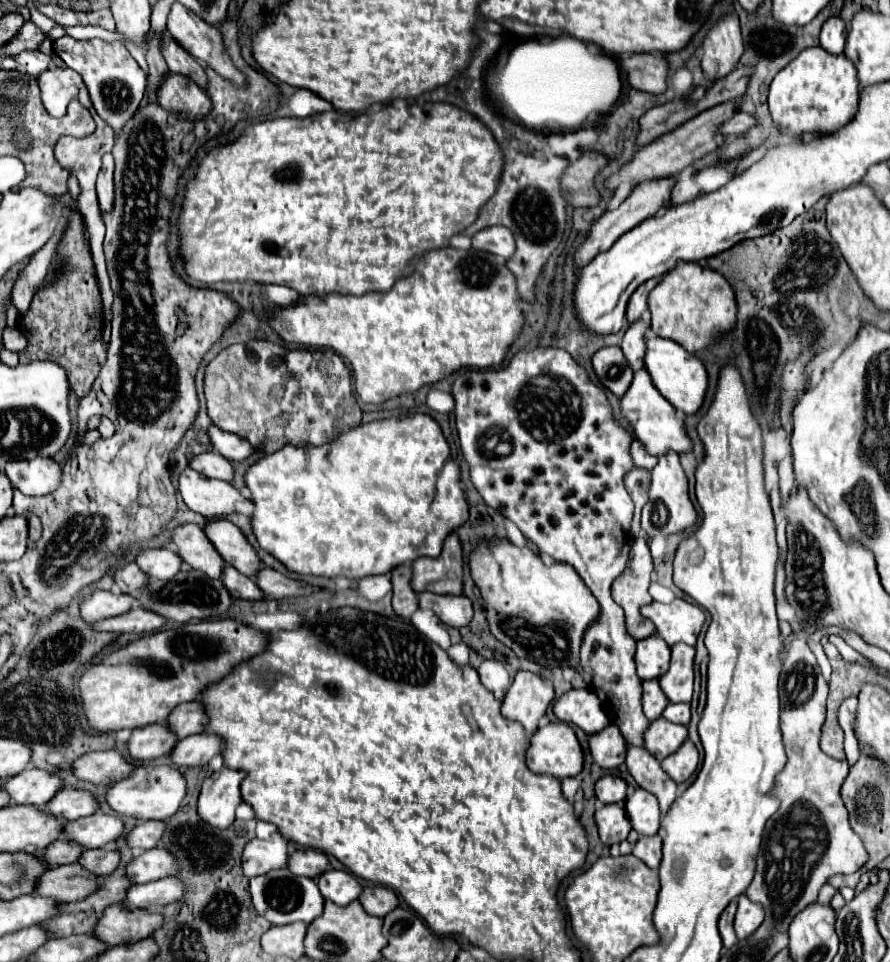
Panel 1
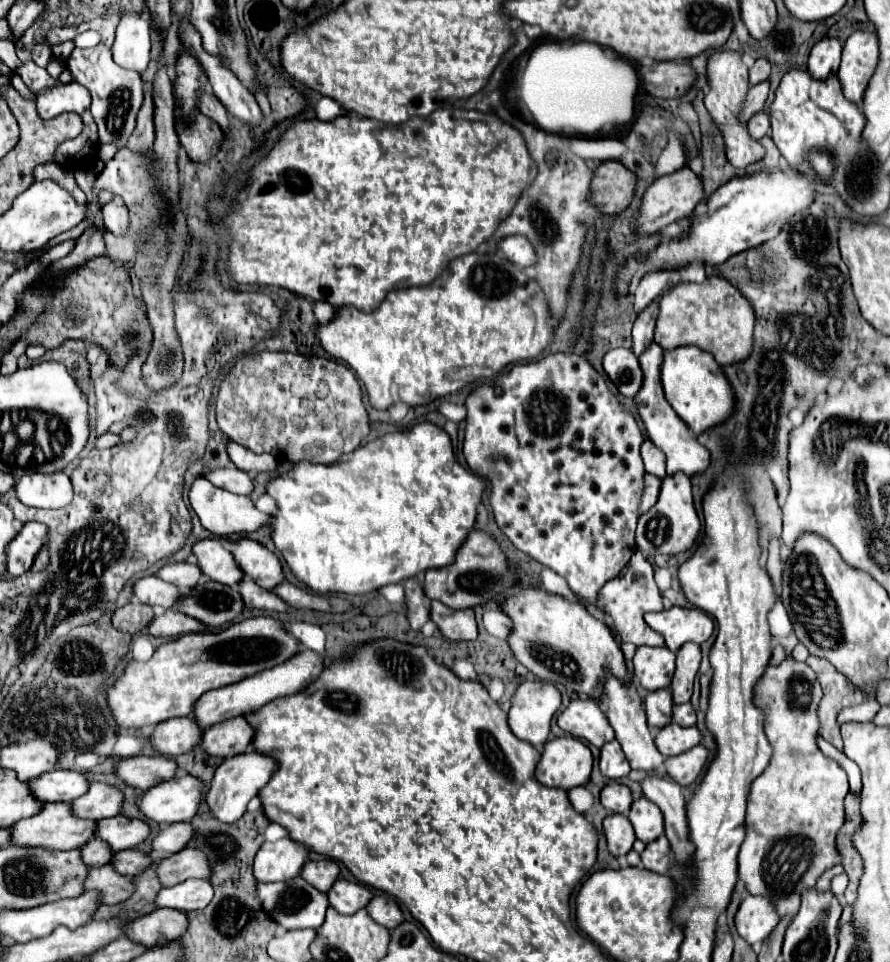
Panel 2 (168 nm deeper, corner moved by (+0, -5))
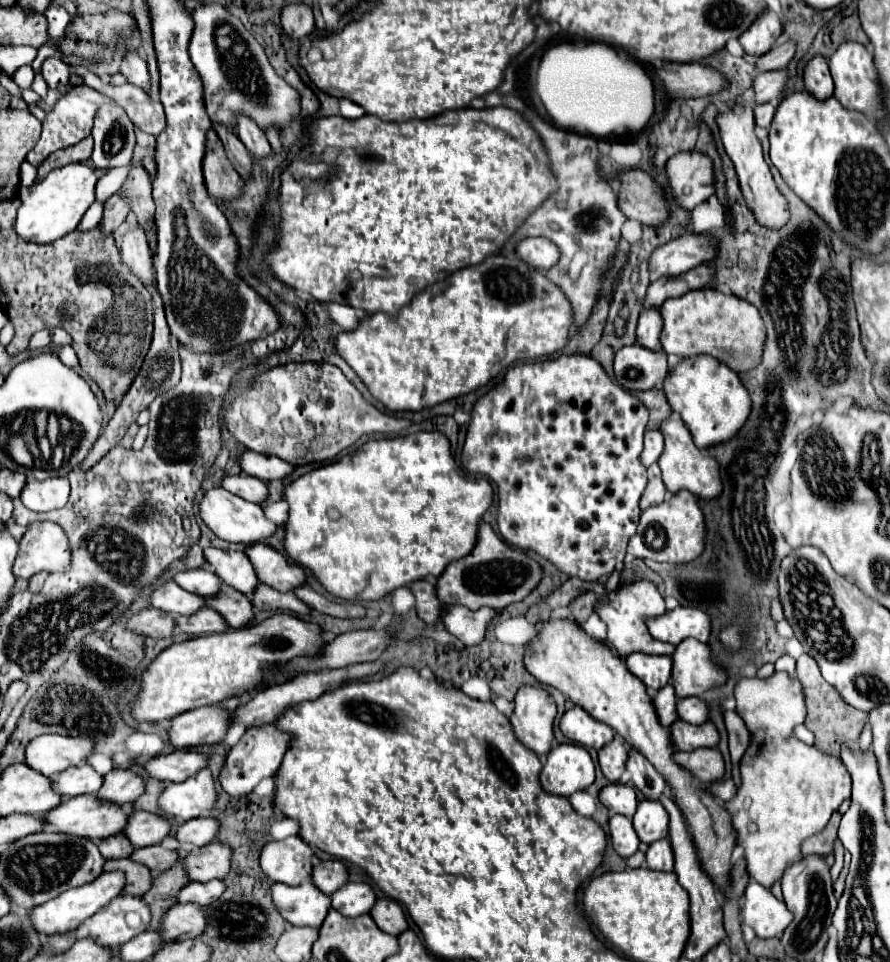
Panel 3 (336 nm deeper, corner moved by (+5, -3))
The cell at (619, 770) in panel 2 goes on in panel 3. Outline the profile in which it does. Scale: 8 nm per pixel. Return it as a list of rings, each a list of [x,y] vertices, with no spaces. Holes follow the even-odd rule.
[[[613,739],[609,745],[605,745],[599,751],[599,765],[603,775],[609,781],[619,781],[619,777],[625,771],[625,763],[627,763],[627,749],[621,743],[621,739]]]

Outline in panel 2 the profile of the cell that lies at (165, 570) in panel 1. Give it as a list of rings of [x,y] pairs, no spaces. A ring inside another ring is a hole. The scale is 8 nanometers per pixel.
[[[182,561],[182,563],[166,563],[158,573],[156,577],[184,589],[184,587],[194,587],[196,585],[196,579],[202,575],[202,571],[198,569],[198,565],[194,563],[188,563],[188,561]]]

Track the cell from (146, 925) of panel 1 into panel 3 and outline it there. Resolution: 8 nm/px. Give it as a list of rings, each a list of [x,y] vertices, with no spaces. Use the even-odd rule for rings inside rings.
[[[177,903],[163,917],[159,933],[165,941],[185,941],[199,937],[205,931],[205,925],[207,925],[205,907],[195,903]]]

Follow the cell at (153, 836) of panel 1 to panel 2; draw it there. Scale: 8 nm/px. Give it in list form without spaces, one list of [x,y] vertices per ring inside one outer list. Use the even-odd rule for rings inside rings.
[[[172,823],[168,827],[162,827],[158,835],[152,841],[154,851],[164,851],[164,853],[176,853],[186,847],[188,839],[192,835],[192,825],[190,823]]]

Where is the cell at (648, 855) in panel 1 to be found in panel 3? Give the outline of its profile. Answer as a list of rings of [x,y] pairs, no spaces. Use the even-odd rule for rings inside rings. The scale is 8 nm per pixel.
[[[659,839],[649,845],[647,851],[647,867],[655,871],[673,871],[675,859],[673,859],[673,847],[669,839]]]

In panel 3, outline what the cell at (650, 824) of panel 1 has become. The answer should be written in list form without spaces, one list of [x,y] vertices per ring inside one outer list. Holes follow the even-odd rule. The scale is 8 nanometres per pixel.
[[[643,799],[637,805],[637,813],[633,817],[633,827],[639,839],[647,845],[653,841],[665,839],[669,835],[669,815],[659,801]]]

